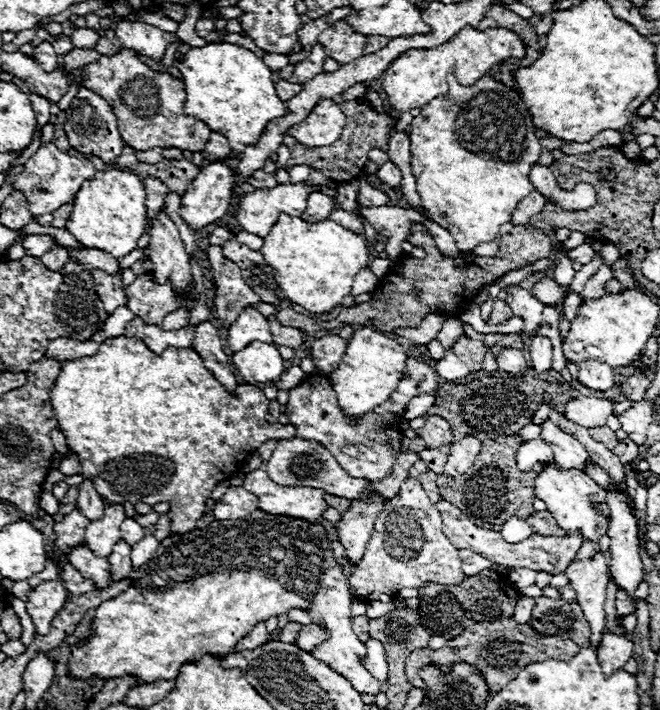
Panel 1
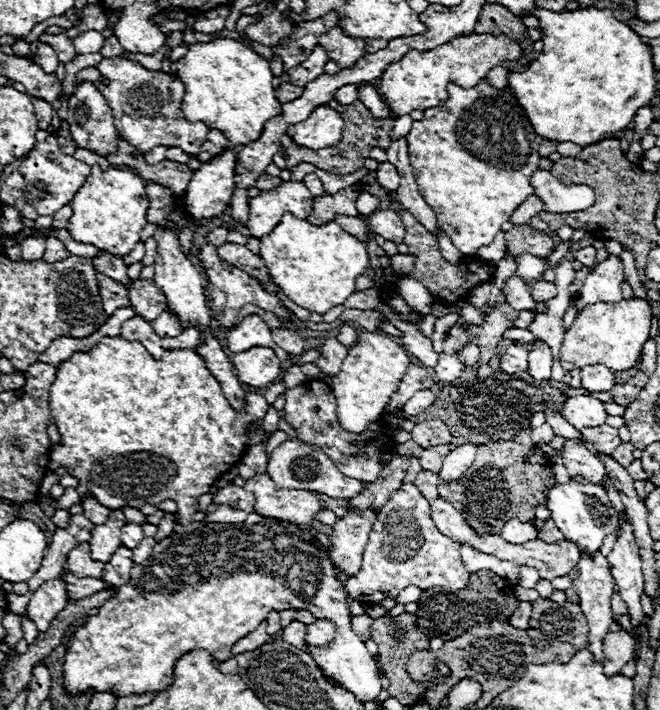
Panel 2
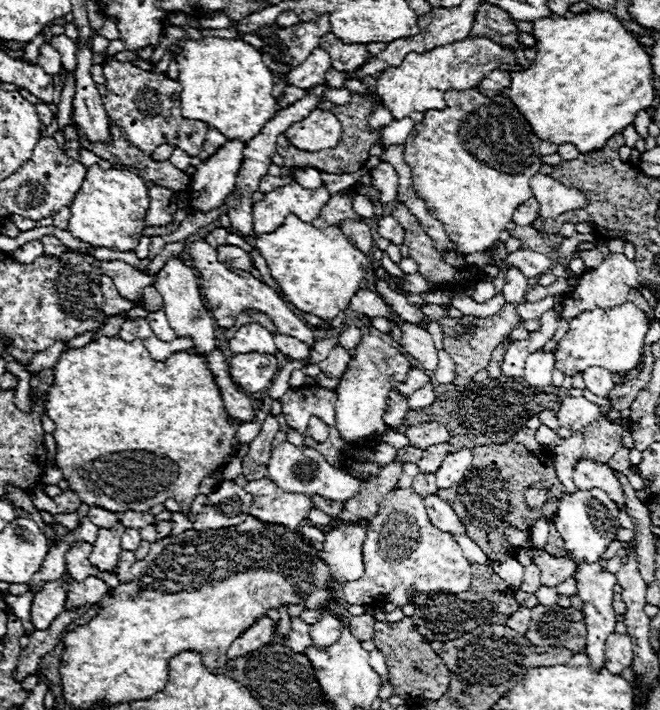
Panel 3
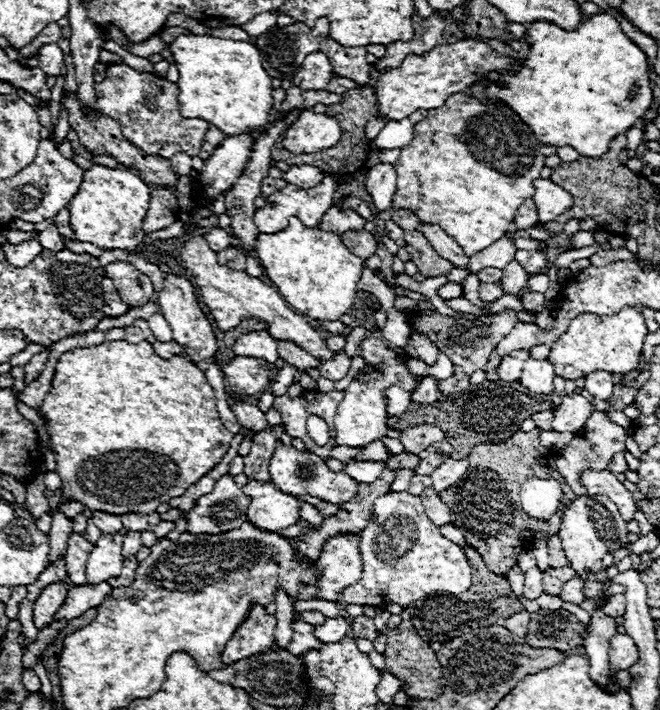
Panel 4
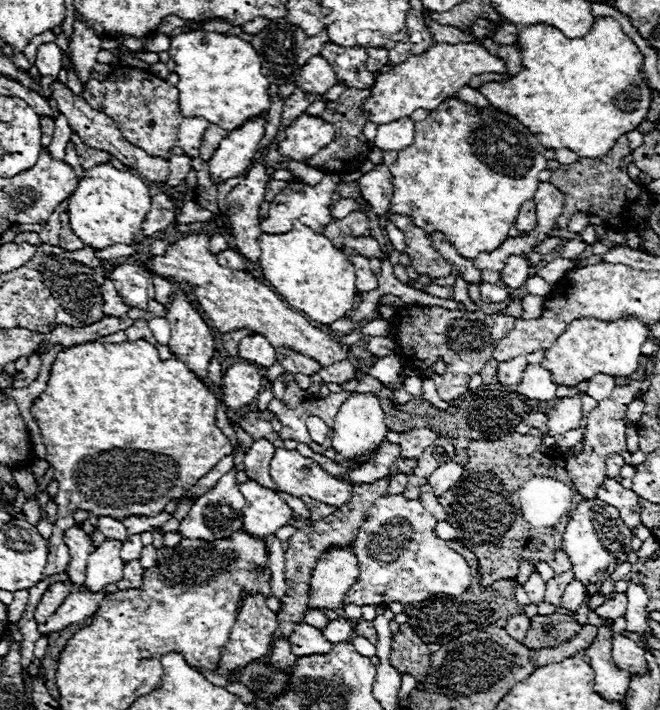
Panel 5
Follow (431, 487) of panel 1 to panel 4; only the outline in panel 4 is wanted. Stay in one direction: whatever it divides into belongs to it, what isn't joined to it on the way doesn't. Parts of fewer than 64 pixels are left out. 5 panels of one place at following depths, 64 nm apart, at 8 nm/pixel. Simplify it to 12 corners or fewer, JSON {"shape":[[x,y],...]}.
{"shape":[[430,476],[412,478],[408,492],[420,496],[424,488],[432,488]]}

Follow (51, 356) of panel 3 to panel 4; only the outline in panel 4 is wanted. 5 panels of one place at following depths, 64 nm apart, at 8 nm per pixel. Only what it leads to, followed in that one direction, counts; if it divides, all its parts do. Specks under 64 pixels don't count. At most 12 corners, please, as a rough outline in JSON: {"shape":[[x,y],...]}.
{"shape":[[50,348],[34,354],[24,366],[26,384],[34,382],[48,364]]}

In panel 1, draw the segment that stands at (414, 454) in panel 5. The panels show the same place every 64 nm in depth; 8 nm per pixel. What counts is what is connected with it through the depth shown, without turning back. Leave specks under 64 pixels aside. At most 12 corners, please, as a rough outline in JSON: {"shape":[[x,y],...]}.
{"shape":[[426,416],[416,430],[428,448],[452,444],[450,424],[440,416]]}

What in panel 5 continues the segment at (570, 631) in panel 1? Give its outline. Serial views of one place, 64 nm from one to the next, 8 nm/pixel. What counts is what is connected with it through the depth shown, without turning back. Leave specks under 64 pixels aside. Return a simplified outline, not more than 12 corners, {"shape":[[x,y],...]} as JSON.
{"shape":[[568,614],[534,616],[528,648],[548,648],[578,636],[582,626]]}

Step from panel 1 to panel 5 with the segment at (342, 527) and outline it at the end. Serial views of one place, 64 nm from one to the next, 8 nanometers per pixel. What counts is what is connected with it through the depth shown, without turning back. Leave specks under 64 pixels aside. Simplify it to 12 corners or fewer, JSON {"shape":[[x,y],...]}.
{"shape":[[352,546],[328,548],[308,606],[338,610],[360,568]]}

